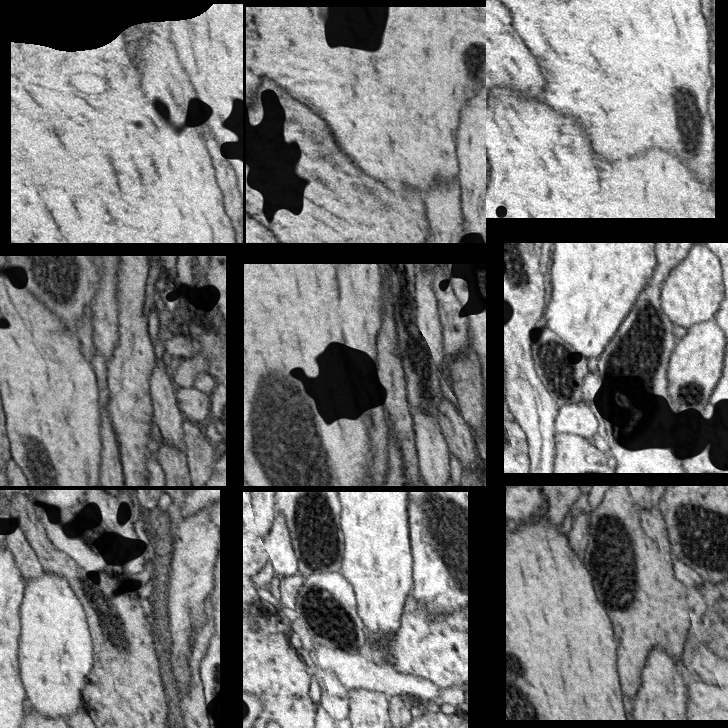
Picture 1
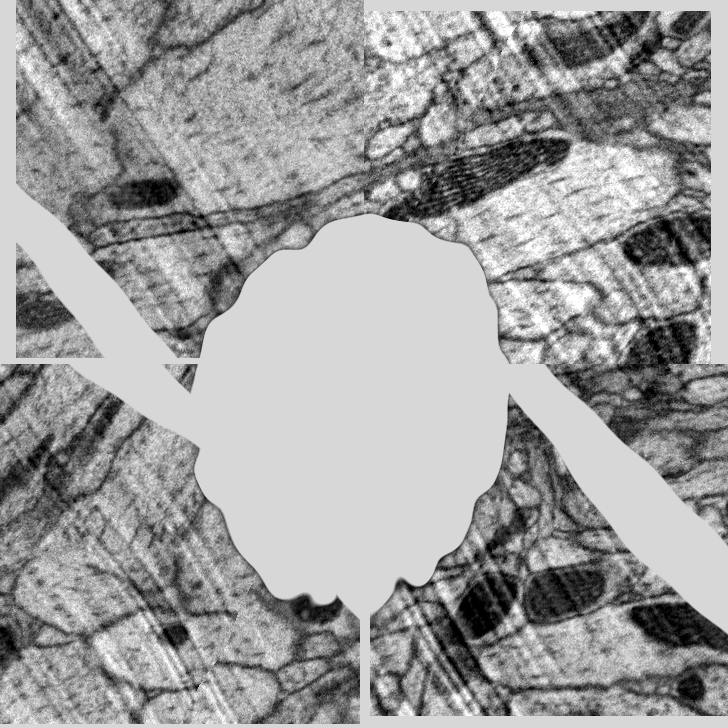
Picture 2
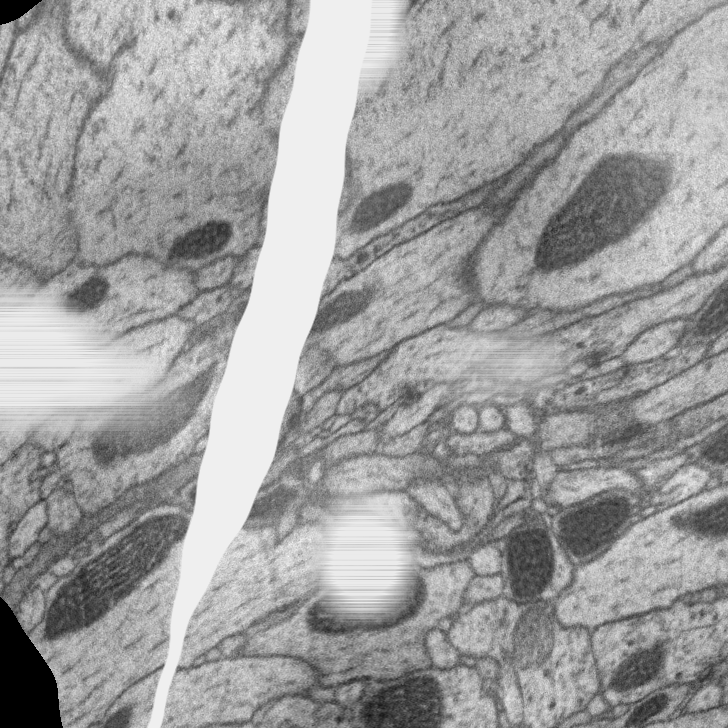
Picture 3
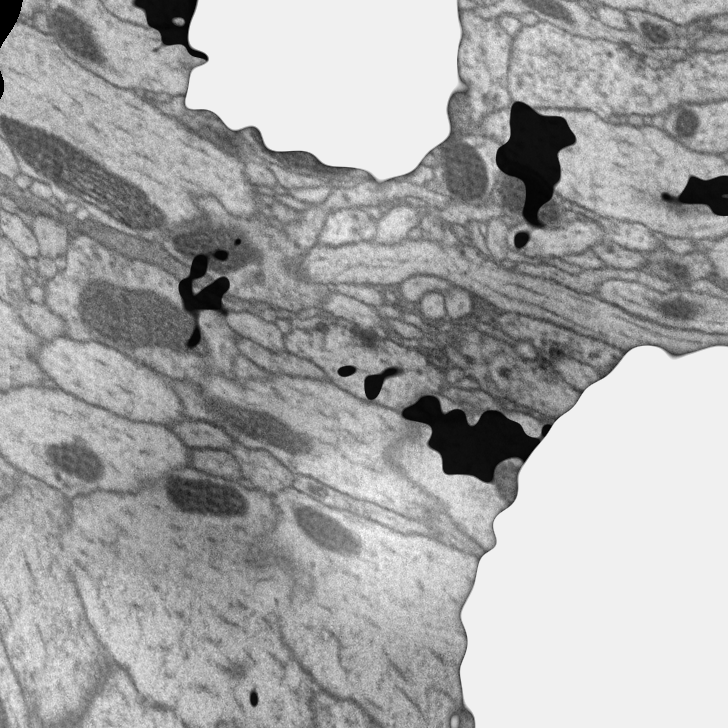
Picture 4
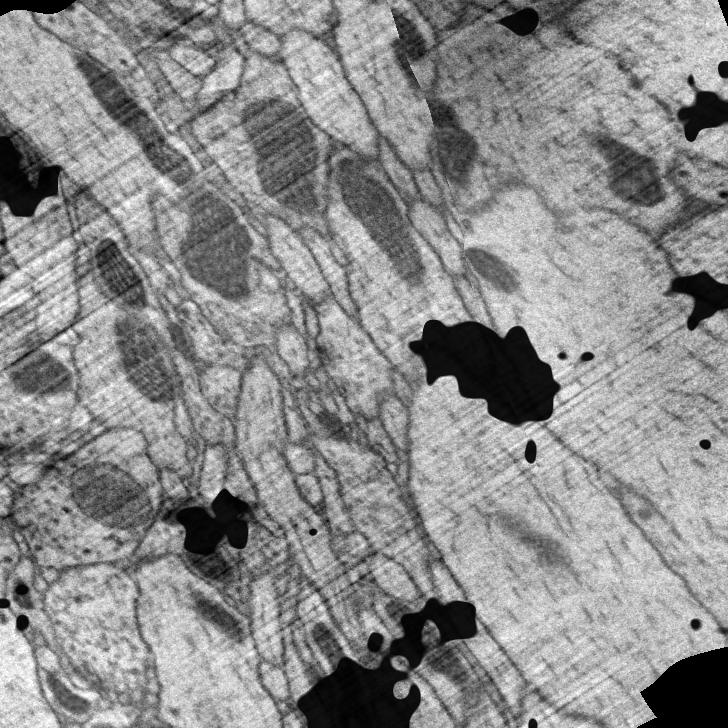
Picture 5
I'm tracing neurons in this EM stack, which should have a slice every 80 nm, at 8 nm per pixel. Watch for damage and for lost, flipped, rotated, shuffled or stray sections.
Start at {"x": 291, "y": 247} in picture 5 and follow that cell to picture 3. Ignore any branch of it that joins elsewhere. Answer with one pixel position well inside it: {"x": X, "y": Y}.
{"x": 326, "y": 407}

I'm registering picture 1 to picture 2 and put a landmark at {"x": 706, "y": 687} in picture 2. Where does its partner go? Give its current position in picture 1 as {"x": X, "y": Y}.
{"x": 699, "y": 378}

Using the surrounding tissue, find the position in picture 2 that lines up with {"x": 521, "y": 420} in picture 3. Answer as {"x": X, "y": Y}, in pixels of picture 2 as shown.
{"x": 540, "y": 481}

